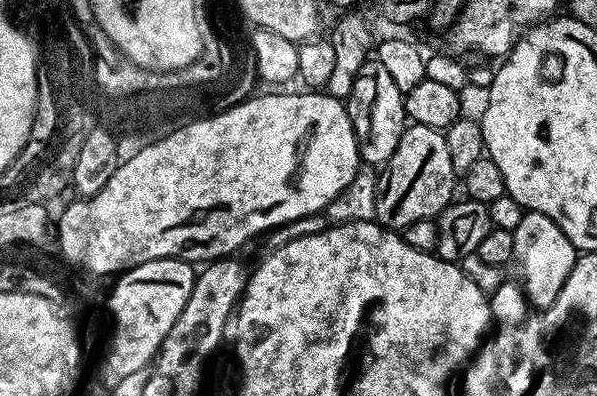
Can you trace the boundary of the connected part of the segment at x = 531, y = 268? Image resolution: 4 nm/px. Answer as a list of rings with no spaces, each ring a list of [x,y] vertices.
[[[525,210],[522,221],[518,221],[518,229],[511,233],[514,237],[514,267],[520,270],[518,279],[526,297],[537,309],[552,308],[558,293],[562,293],[562,285],[566,285],[566,277],[570,277],[570,269],[576,264],[576,246],[553,219],[537,211]]]

